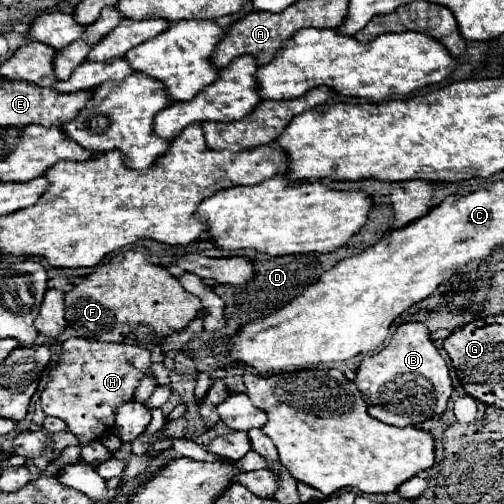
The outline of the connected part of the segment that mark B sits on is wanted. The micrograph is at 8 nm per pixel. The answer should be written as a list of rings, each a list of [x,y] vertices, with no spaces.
[[[402,323],[396,333],[392,335],[390,343],[376,355],[368,355],[356,369],[356,387],[360,389],[364,401],[368,403],[368,415],[394,427],[408,427],[420,425],[426,419],[434,419],[444,413],[446,403],[452,395],[452,381],[448,373],[448,365],[438,353],[436,345],[430,341],[430,333],[422,323]]]

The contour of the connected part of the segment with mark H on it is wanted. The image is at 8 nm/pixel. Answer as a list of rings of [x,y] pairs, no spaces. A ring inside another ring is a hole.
[[[80,337],[66,339],[62,353],[72,355],[60,355],[58,365],[50,369],[50,381],[40,395],[42,411],[62,419],[80,443],[90,443],[114,427],[114,407],[130,401],[144,373],[152,373],[151,354],[142,347],[86,341]],[[100,351],[110,351],[110,355],[100,359]]]

